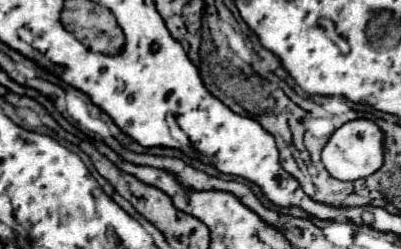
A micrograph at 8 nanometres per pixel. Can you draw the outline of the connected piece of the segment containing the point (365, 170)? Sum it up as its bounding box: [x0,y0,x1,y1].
[321,119,383,181]

